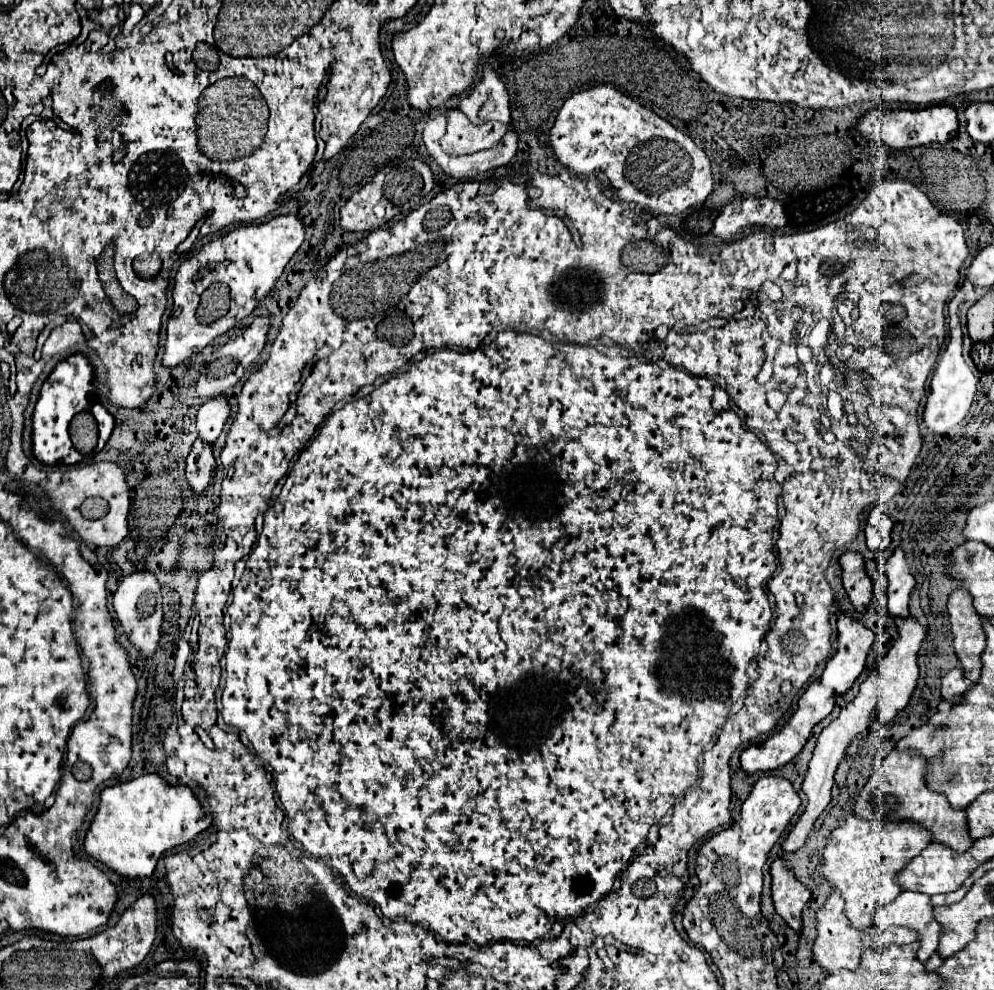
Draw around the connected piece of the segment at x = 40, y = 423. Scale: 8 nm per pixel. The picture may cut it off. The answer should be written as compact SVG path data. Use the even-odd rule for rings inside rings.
M80 353L70 355L70 357L64 361L60 361L62 365L58 363L54 367L54 371L48 375L48 379L42 385L42 391L40 391L40 395L36 401L36 407L34 407L32 418L32 451L38 460L48 465L58 465L58 463L76 465L76 463L80 463L84 459L84 455L78 453L74 449L74 445L72 445L69 435L70 421L72 421L72 417L76 413L88 411L90 407L98 407L96 401L94 401L96 387L94 387L94 383L90 387L90 381L88 381L90 375L94 377L94 367L90 365L90 359ZM71 361L74 361L74 364ZM82 377L84 377L84 381L82 381ZM74 379L76 379L76 385L74 385Z

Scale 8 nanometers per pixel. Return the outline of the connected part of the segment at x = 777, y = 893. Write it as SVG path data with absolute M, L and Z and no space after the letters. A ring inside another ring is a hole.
M776 859L770 865L770 875L772 875L772 903L776 913L786 921L788 927L800 933L802 927L800 913L804 905L810 901L810 891L788 871L784 859Z

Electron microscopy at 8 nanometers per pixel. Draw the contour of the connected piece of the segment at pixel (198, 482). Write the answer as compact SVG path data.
M196 439L188 459L186 459L186 477L194 493L202 493L216 473L216 459L212 453L212 445L204 443L204 439Z

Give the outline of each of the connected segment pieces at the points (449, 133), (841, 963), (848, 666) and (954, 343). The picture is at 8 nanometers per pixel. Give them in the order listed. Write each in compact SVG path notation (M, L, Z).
M458 109L448 110L448 129L442 137L442 149L450 155L464 155L490 149L500 143L506 127L502 123L472 125Z
M834 891L816 915L818 917L818 935L816 935L812 953L814 953L814 959L818 961L818 965L828 973L832 973L836 969L850 969L850 971L856 969L860 965L860 955L864 953L864 945L872 945L872 935L880 933L876 927L870 927L866 931L850 927L842 909L844 909L844 901L842 901L840 893Z
M848 613L838 615L838 651L826 663L822 683L842 695L864 671L866 657L872 649L874 633Z
M954 315L950 319L950 343L948 343L946 351L942 353L942 357L934 369L932 381L930 381L932 391L928 395L926 409L924 409L926 427L936 433L946 433L952 427L956 427L958 423L962 423L962 419L966 417L966 413L972 405L972 399L976 395L976 383L978 383L976 375L968 369L968 365L964 363L964 357L962 357L962 333L960 333L958 317Z

